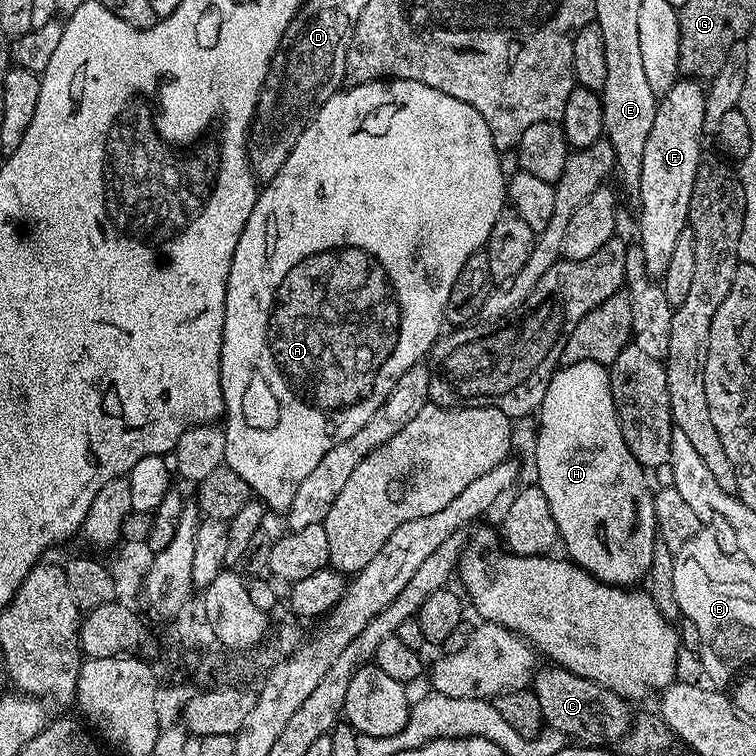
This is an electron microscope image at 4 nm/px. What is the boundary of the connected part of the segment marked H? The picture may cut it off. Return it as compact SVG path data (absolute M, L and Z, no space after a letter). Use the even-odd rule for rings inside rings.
M574 362L557 367L552 381L546 386L546 394L542 398L538 409L540 416L540 429L536 432L536 480L535 483L542 490L546 502L552 511L552 517L556 522L559 539L562 541L562 548L566 551L567 559L573 564L585 568L589 574L598 577L604 584L618 584L621 586L636 586L640 579L642 581L649 575L651 560L654 558L654 546L658 541L658 529L656 527L656 511L654 510L654 492L648 489L646 469L640 465L630 454L630 446L622 438L620 429L620 417L614 406L612 397L612 383L608 377L609 369L598 362Z

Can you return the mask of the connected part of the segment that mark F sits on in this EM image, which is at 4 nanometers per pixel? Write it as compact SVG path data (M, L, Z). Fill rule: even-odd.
M681 78L674 86L670 86L667 94L659 97L654 122L650 125L650 135L646 138L646 151L642 154L642 174L640 175L640 240L638 247L646 258L646 270L653 278L663 278L666 274L674 246L682 232L689 229L690 194L694 194L694 178L698 174L698 162L702 155L700 143L706 140L704 135L704 115L706 102L703 83L691 78Z

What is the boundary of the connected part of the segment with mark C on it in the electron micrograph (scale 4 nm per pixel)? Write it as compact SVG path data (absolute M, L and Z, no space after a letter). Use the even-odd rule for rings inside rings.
M548 666L542 672L530 687L542 706L545 725L551 731L561 732L569 741L584 746L612 746L624 739L632 726L634 712L628 709L631 708L629 701L623 696L559 666Z

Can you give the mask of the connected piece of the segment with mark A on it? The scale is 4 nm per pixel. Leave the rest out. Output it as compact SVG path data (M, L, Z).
M385 78L335 92L316 111L302 138L298 138L294 150L290 150L286 166L259 189L254 210L242 230L242 238L238 238L228 275L220 385L224 399L222 427L226 438L224 464L234 470L234 474L242 474L265 505L271 500L288 500L292 504L298 486L302 486L302 478L307 478L310 470L314 470L338 442L346 442L358 434L358 430L370 422L374 410L386 402L398 378L431 353L433 344L442 335L440 327L446 324L446 298L450 298L454 278L458 278L462 266L466 266L466 258L487 245L494 222L505 211L506 171L500 160L502 156L494 146L490 126L486 126L486 118L482 118L474 106L458 102L458 98L450 98L450 94L442 94L442 90L434 90L422 82Z

